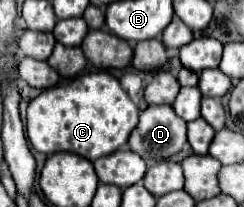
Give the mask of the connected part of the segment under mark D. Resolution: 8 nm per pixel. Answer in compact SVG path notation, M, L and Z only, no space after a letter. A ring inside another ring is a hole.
M148 106L130 134L130 150L142 160L168 160L186 144L186 122L168 106Z

